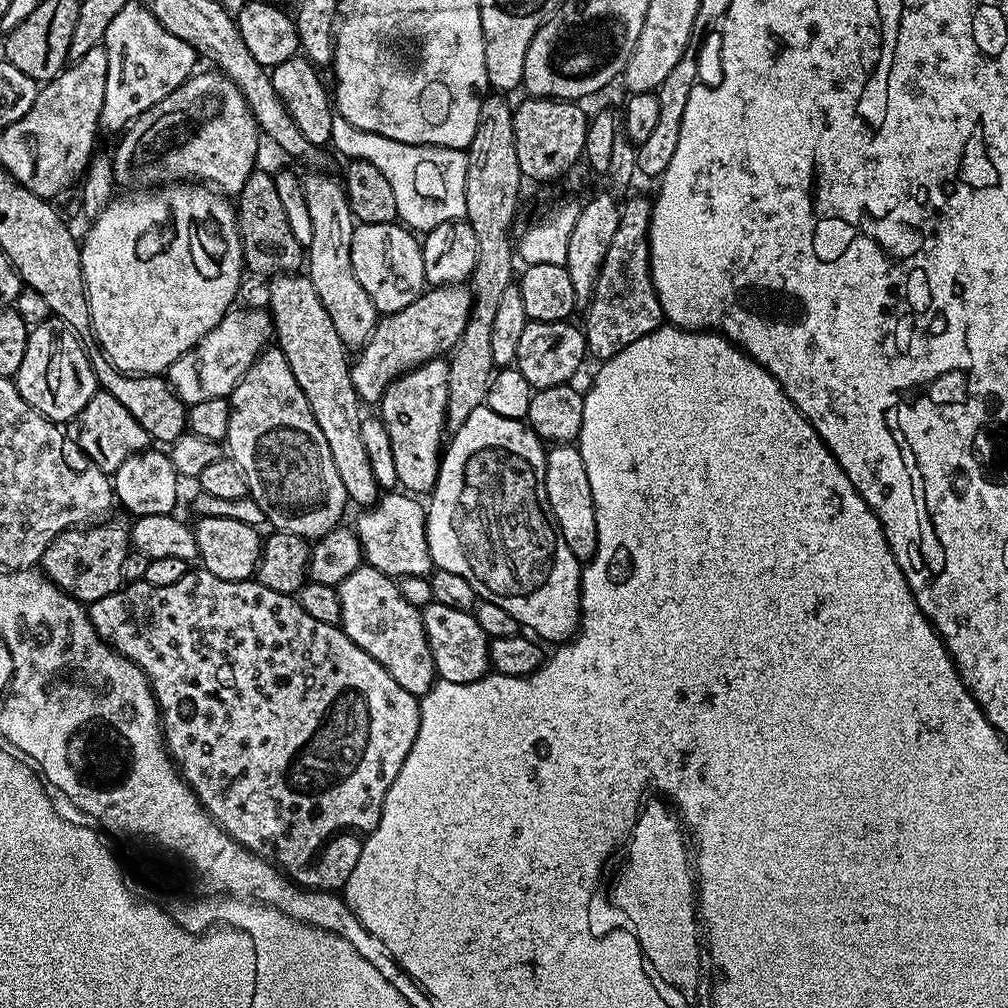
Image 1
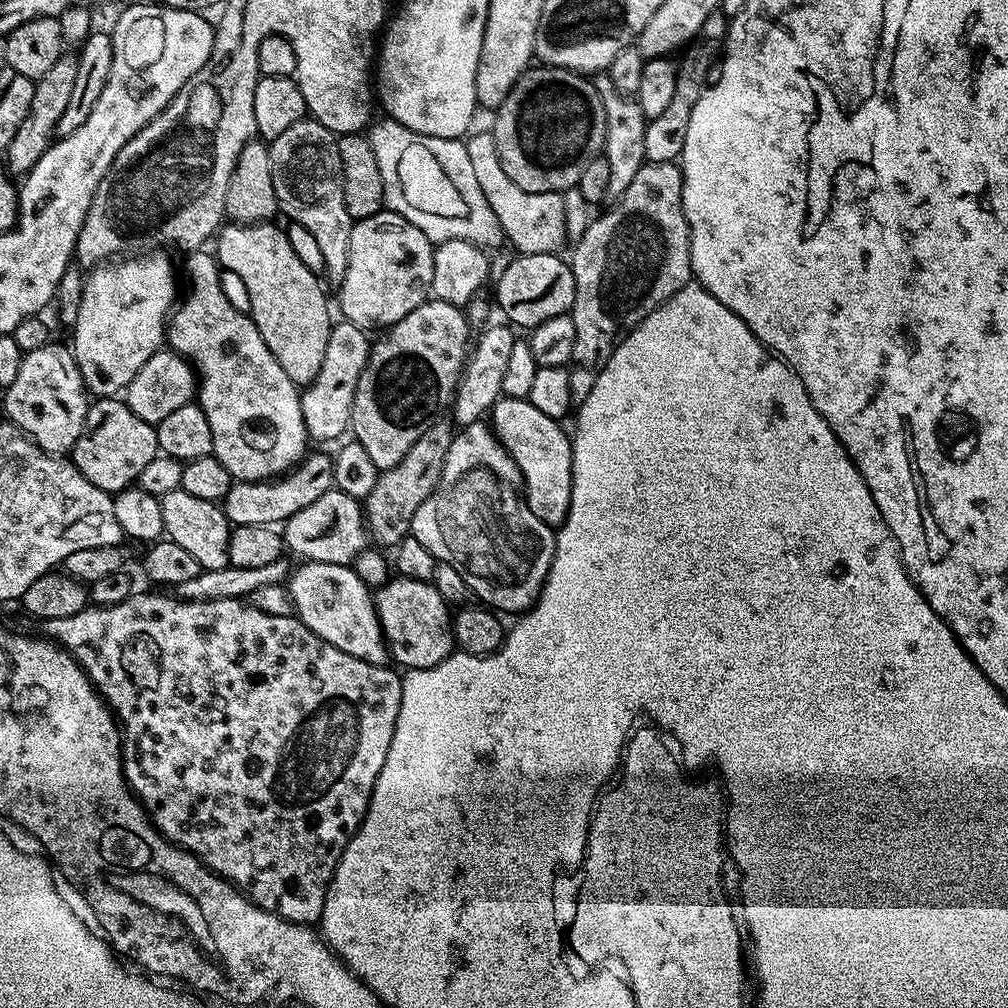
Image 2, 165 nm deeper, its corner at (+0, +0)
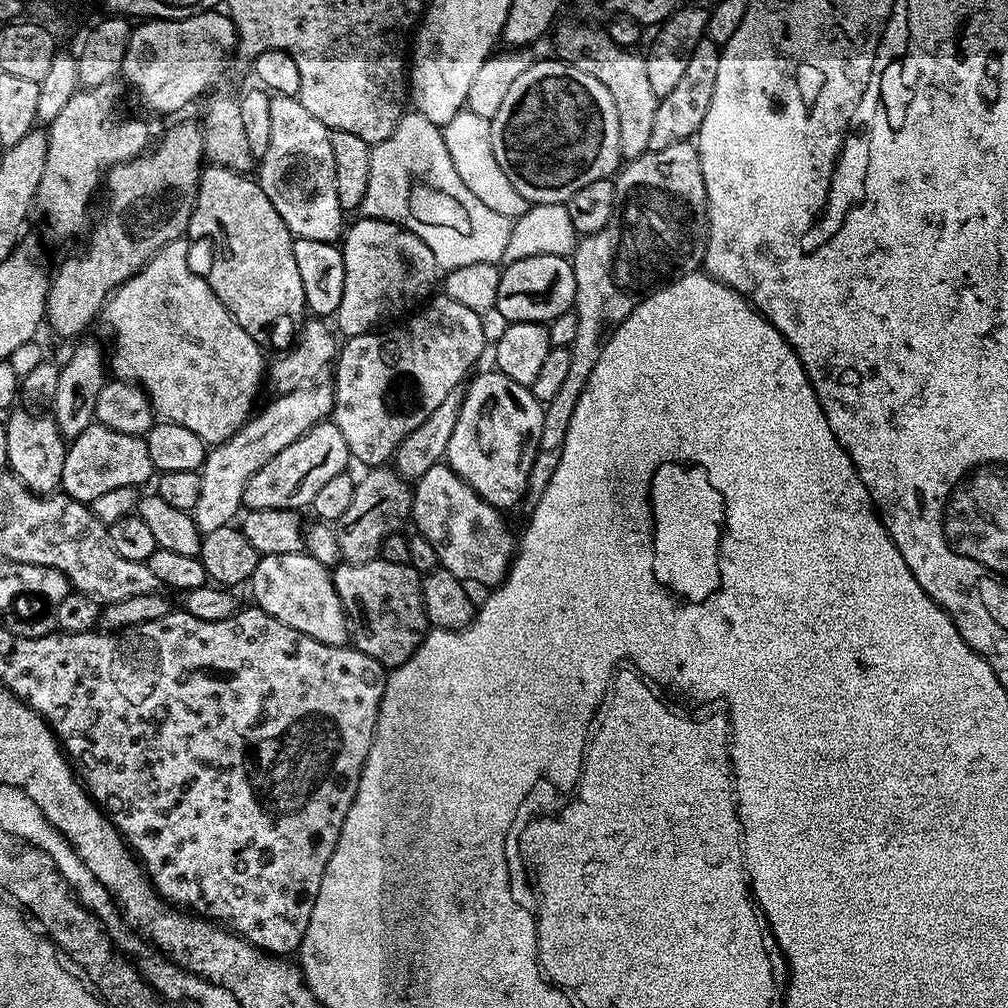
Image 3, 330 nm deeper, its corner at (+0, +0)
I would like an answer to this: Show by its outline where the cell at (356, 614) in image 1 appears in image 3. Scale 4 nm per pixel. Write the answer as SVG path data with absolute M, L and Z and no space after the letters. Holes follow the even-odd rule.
M303 550L261 556L250 581L255 607L278 618L286 626L323 644L349 643L348 615L334 590L329 569Z

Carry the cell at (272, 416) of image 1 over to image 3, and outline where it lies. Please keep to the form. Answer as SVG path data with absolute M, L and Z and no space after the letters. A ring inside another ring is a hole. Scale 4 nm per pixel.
M181 238L162 246L162 250L158 250L158 254L154 254L154 258L150 258L150 262L146 262L146 266L142 270L138 270L138 274L130 277L108 297L104 304L102 320L108 323L109 330L116 335L112 340L112 352L110 348L111 375L115 379L130 380L133 384L140 385L152 403L155 415L161 421L169 420L178 426L186 426L186 430L194 430L194 434L198 434L198 438L202 438L205 445L215 446L235 434L248 421L249 416L253 415L254 409L257 407L256 395L260 392L260 384L262 388L266 380L266 356L260 345L254 342L254 338L250 338L250 334L246 334L246 330L242 330L242 326L238 326L236 319L228 313L228 307L216 297L214 290L208 285L207 279L201 273L199 276L192 269L192 264L188 261L187 242L189 243L187 239Z

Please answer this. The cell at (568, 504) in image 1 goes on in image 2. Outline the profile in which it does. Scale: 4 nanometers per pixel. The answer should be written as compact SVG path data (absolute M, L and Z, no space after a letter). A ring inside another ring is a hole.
M504 396L496 401L490 413L490 427L499 440L500 445L508 451L510 458L520 470L522 495L528 501L528 508L542 522L553 526L563 524L570 510L570 494L572 493L572 440L563 432L561 421L546 418L542 410L537 410L526 398L510 398Z

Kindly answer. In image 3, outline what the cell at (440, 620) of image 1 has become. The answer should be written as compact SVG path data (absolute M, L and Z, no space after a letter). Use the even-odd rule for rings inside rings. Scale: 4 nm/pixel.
M377 558L361 564L341 562L331 569L330 575L334 590L348 615L348 634L354 647L383 664L388 670L398 668L408 661L430 631L420 593L421 573L414 571L409 563L386 562Z

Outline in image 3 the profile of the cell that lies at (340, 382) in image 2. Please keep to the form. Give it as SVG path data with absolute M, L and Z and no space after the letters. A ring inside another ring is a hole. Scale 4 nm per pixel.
M316 382L307 388L279 393L272 399L276 400L270 401L264 409L261 407L259 411L249 416L248 421L235 434L215 445L205 455L204 467L199 471L202 494L198 498L198 506L194 509L194 519L201 534L210 530L219 530L220 527L235 521L236 511L238 511L238 516L244 502L246 482L250 482L250 478L254 478L254 474L258 474L258 470L262 470L262 466L266 466L266 462L270 462L270 458L274 458L274 454L286 450L286 446L290 446L290 442L297 440L302 433L310 431L316 424L327 421L331 417L334 392L329 385L327 388L324 382Z

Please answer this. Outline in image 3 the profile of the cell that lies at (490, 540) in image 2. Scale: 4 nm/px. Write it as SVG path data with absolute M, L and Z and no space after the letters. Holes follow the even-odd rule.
M447 463L430 466L415 481L410 517L411 523L416 523L415 531L434 546L439 567L469 585L499 586L508 575L518 544L500 516L501 509L487 504Z

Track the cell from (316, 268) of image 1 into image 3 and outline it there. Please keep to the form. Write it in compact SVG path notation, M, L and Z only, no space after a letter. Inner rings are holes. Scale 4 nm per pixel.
M273 95L268 102L270 110L270 147L258 160L258 182L270 198L274 210L286 222L293 237L314 242L330 242L336 244L346 231L346 213L338 202L338 186L334 182L334 150L330 150L332 132L306 106L302 106L299 98L294 96Z

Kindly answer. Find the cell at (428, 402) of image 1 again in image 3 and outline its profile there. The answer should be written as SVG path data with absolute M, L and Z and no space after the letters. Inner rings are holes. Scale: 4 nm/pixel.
M443 294L437 296L437 300L429 299L419 311L409 315L401 328L388 326L361 336L347 337L343 341L334 361L336 384L331 419L338 430L342 430L342 438L346 438L353 461L361 460L364 466L387 465L395 457L396 448L406 434L418 430L418 426L422 426L434 410L438 410L446 394L457 391L465 383L466 377L473 371L471 368L479 362L486 347L481 313L469 310L462 306L462 302L454 302Z

